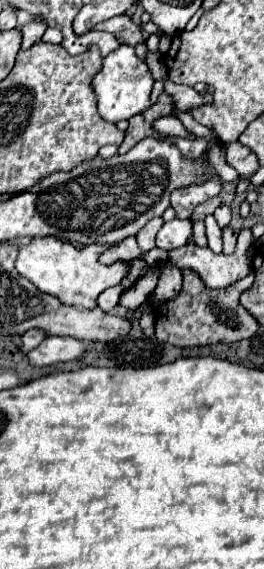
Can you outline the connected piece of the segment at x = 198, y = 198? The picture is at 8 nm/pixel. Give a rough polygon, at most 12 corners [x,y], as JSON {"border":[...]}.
{"border":[[220,179],[172,193],[178,219],[188,219],[196,205],[220,191]]}

